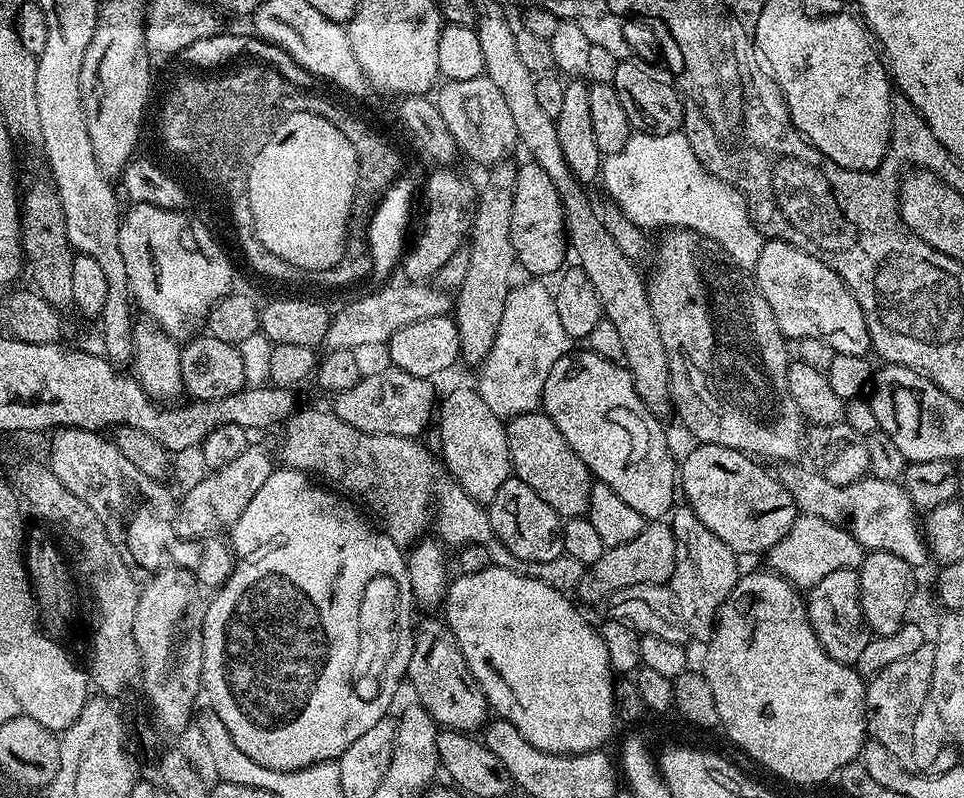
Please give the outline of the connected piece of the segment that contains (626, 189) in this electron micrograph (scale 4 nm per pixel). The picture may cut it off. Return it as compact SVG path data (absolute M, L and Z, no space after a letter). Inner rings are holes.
M633 131L618 154L603 157L602 184L603 180L605 190L612 195L611 203L617 204L636 227L697 232L713 240L732 263L745 270L755 269L766 237L748 217L744 195L735 184L709 177L683 131L661 136Z

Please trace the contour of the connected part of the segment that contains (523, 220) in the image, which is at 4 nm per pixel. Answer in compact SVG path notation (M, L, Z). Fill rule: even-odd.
M525 162L524 165L521 163L516 169L514 214L510 214L510 238L519 267L524 267L529 272L529 277L555 277L565 267L564 255L569 255L570 249L564 227L564 207L558 198L558 190L554 190L554 182L550 182L550 174L546 174L542 166L531 162Z

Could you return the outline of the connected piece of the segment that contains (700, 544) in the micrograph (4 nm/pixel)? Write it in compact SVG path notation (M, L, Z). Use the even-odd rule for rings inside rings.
M680 507L670 516L672 537L676 539L676 565L670 587L682 622L688 627L689 637L693 641L707 642L712 638L712 629L716 626L716 617L720 614L724 599L740 581L742 569L736 565L737 553L726 546L726 542L722 542L718 534L710 534L710 530L702 526L692 508Z

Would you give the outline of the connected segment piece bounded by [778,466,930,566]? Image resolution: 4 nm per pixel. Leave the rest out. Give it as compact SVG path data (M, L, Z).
M784 466L778 472L778 479L781 484L790 490L794 498L797 509L803 515L814 518L826 518L826 522L834 522L834 526L844 528L862 547L873 552L889 552L898 558L902 558L907 564L919 566L919 564L929 563L930 549L925 541L922 531L921 521L916 520L918 509L912 503L911 498L905 494L903 487L899 483L890 480L879 480L878 477L868 475L862 480L856 480L846 486L838 486L834 482L826 482L822 474L811 467L796 468L800 466Z

